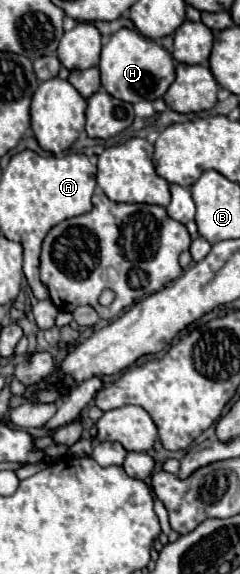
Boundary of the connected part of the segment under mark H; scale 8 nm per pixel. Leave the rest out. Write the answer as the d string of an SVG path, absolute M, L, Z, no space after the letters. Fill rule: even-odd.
M121 29L109 37L109 41L103 45L101 51L99 73L105 91L109 91L109 95L127 103L137 103L143 99L155 101L163 97L175 79L173 57L161 45L139 35L133 29Z

